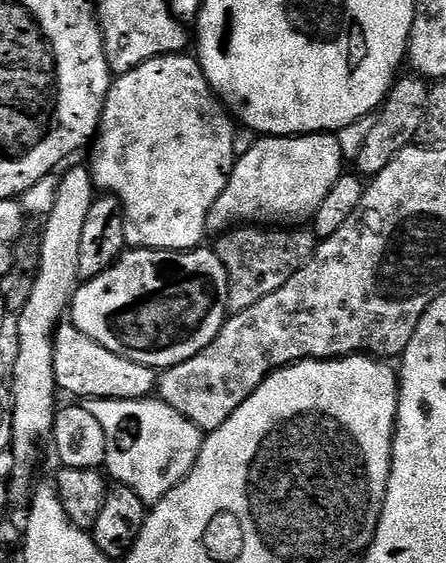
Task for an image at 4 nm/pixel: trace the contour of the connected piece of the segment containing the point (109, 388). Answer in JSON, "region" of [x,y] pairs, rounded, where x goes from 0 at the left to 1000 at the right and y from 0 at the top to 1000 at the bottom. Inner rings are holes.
{"region":[[[161,574],[130,577],[119,600],[119,622],[123,623],[123,673],[128,689],[139,700],[157,698],[164,709],[258,709],[260,712],[323,712],[345,703],[357,684],[354,657],[330,652],[321,645],[303,645],[276,631],[258,631],[258,623],[240,623],[213,602],[186,595]]]}

